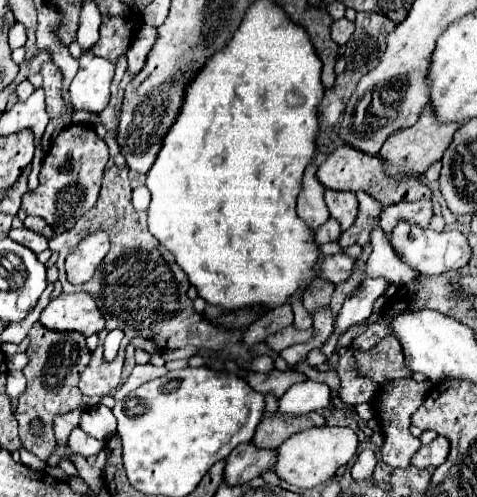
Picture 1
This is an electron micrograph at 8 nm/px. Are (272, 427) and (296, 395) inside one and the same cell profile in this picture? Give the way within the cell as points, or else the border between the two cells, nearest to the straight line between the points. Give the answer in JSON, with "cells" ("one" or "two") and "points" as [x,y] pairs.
{"cells":"two","points":[[265,416],[273,417],[278,416],[279,414],[303,415],[317,411]]}

